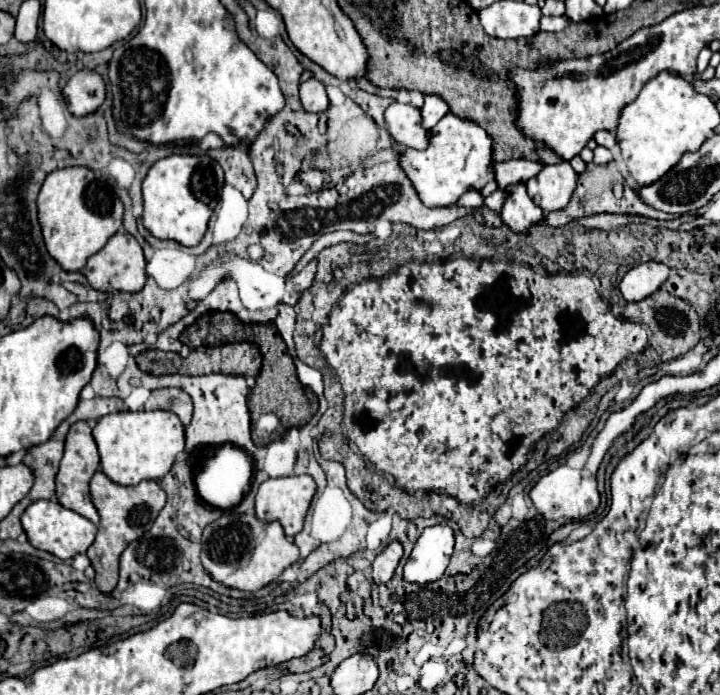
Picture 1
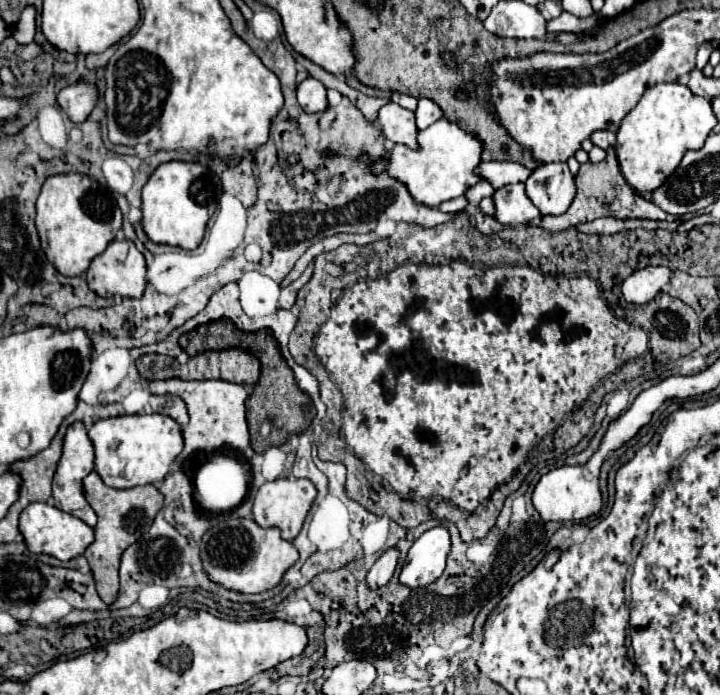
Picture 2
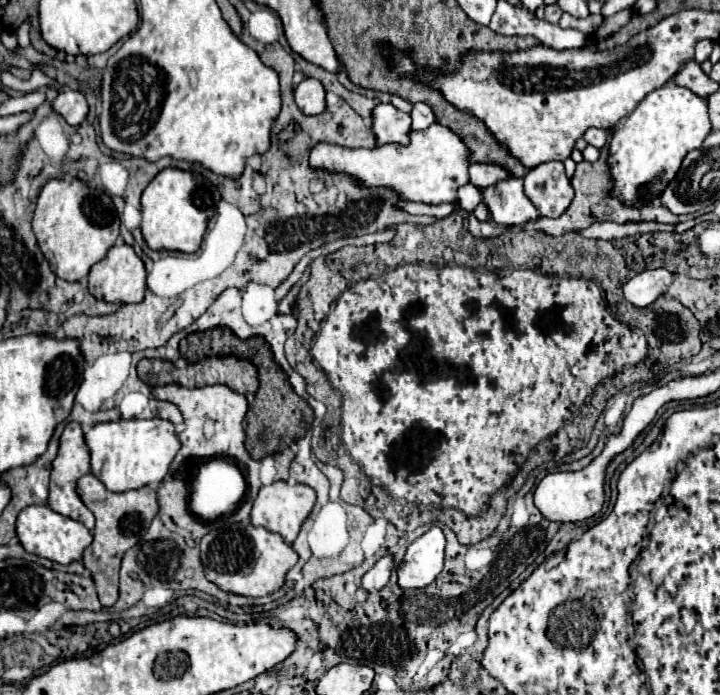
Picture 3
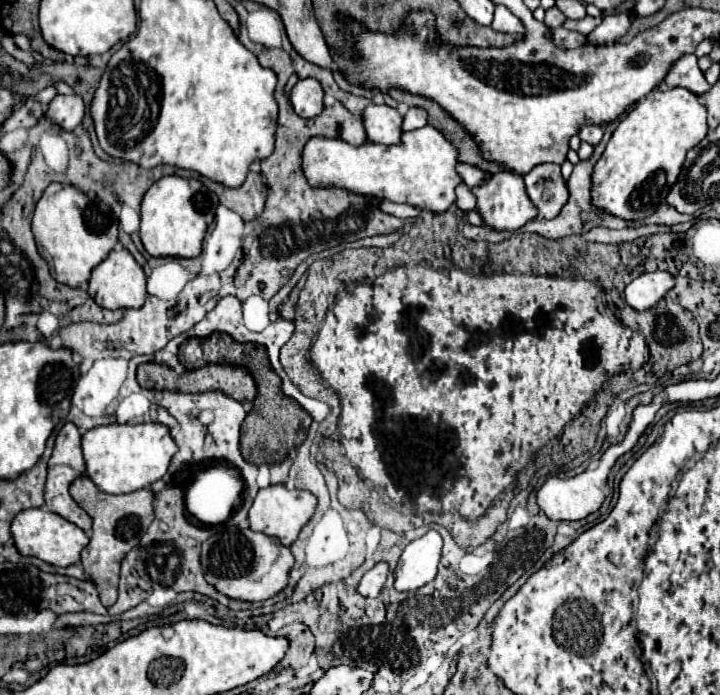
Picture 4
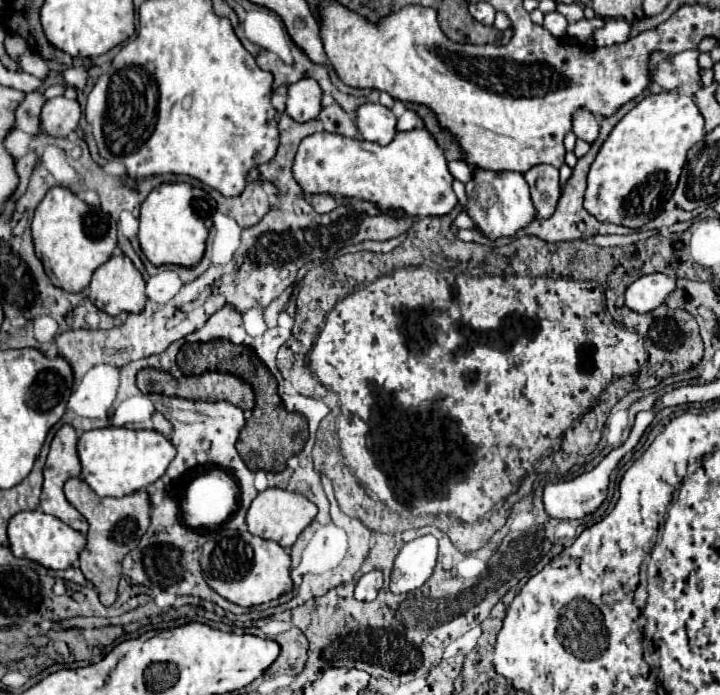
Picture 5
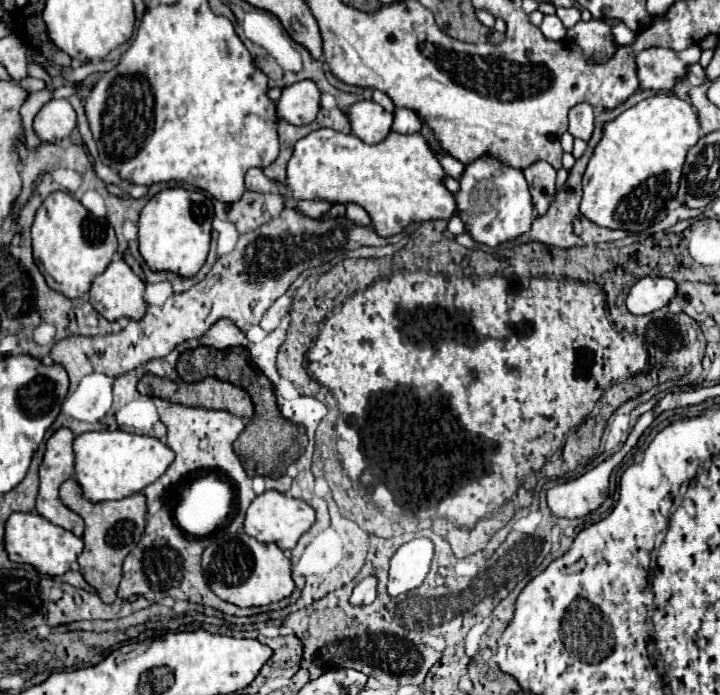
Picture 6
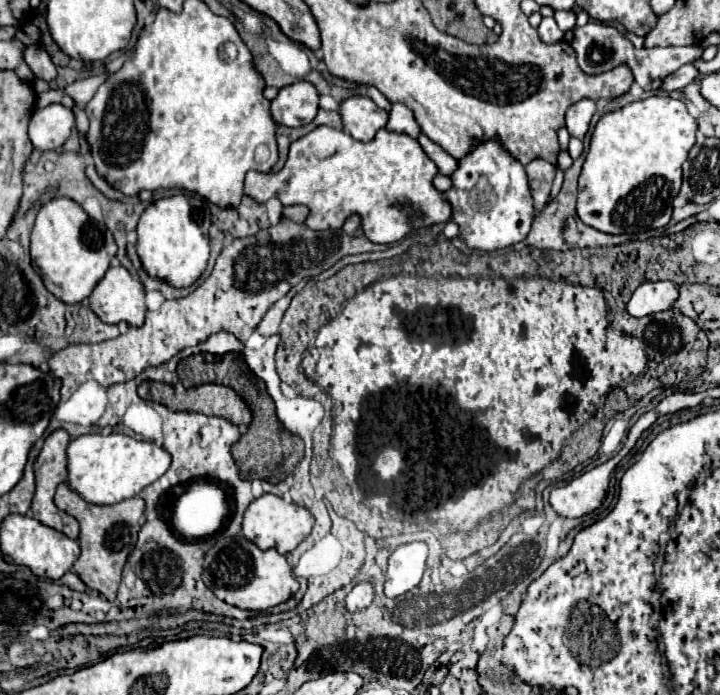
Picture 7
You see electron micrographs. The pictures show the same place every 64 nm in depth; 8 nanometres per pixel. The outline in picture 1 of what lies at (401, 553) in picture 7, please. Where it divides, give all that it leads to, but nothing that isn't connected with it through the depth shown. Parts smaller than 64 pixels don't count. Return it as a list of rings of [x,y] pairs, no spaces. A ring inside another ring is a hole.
[[[448,524],[426,528],[416,540],[408,562],[404,564],[404,580],[428,584],[442,578],[454,550],[454,534]]]

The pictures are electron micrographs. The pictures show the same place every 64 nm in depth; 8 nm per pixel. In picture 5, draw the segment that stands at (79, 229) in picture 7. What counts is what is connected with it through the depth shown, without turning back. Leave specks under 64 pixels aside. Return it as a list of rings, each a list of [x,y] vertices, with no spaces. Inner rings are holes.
[[[52,188],[36,208],[32,220],[32,240],[36,256],[42,261],[45,271],[54,286],[72,294],[84,292],[92,274],[100,268],[116,250],[116,224],[106,222],[108,216],[82,202],[68,188]]]

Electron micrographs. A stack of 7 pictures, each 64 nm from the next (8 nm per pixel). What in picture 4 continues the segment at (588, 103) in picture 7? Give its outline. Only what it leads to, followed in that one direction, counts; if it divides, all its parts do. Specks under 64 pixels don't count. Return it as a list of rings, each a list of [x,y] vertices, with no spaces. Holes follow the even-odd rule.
[[[586,124],[586,126],[582,126],[582,128],[578,130],[578,136],[580,136],[580,140],[596,146],[596,144],[602,140],[602,130],[600,130],[600,126]]]

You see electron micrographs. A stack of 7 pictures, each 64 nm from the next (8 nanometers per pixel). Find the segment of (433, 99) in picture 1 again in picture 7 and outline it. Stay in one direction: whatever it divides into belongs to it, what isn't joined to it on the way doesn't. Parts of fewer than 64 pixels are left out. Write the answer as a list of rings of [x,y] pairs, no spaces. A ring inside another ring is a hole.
[[[392,104],[392,110],[390,110],[390,118],[388,118],[386,128],[388,128],[390,132],[408,134],[408,136],[412,136],[412,138],[416,138],[418,132],[420,132],[420,126],[416,124],[412,110],[406,108],[404,104]]]

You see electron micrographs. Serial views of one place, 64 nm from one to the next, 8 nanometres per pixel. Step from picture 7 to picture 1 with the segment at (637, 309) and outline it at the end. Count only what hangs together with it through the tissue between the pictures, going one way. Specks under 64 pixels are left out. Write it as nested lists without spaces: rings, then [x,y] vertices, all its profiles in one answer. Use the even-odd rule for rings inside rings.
[[[646,262],[632,268],[620,282],[620,292],[628,302],[640,302],[654,294],[666,280],[670,268],[658,262]]]

